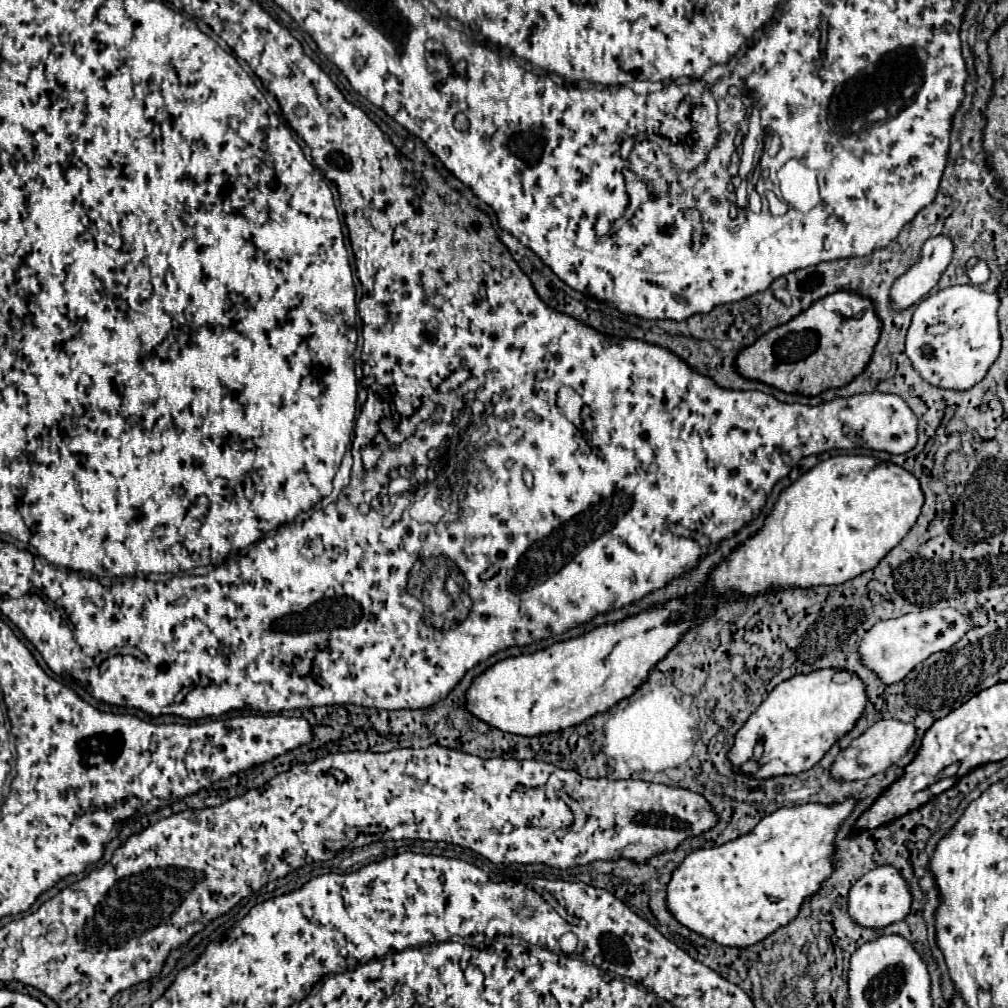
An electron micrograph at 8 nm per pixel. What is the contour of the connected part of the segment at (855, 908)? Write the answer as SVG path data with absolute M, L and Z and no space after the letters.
M879 866L867 872L861 880L857 880L857 884L853 884L849 892L849 914L861 926L883 928L903 920L911 910L911 902L913 902L913 896L901 872L895 866Z

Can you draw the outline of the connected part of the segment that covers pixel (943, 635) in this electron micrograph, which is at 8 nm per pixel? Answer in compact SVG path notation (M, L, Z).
M927 608L917 614L905 614L895 620L877 622L861 640L859 652L867 668L877 672L885 684L895 684L933 652L947 650L957 640L961 640L963 634L971 628L971 624L985 624L985 614L977 610L971 618L963 618L953 608Z

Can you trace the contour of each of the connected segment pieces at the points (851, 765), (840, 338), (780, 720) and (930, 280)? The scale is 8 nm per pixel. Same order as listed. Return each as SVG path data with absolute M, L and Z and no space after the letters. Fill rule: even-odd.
M895 718L879 720L865 734L861 734L857 740L853 740L849 748L839 752L837 760L833 762L831 774L835 778L843 778L843 780L871 778L873 774L887 770L901 756L905 756L909 752L909 748L913 746L913 742L915 742L915 726L911 722L897 722Z
M839 290L827 294L825 298L819 298L817 302L813 302L813 306L809 306L809 310L803 310L795 318L791 318L785 326L769 330L767 334L757 338L755 344L741 350L737 356L737 370L745 378L765 382L783 392L817 396L829 388L847 386L857 374L861 374L861 370L865 370L869 358L873 356L873 346L877 344L879 334L881 334L881 320L873 310L873 300L849 290Z
M833 668L815 670L813 674L795 674L793 678L777 684L769 692L765 702L761 702L761 706L743 724L743 728L735 736L735 744L731 748L729 758L735 766L743 766L747 760L751 760L753 748L757 746L757 742L761 742L763 758L761 758L761 768L757 772L757 778L805 772L805 770L813 768L837 740L841 740L849 730L853 730L857 718L861 718L861 714L865 710L865 702L867 702L865 684L855 674L847 674L845 670L833 670Z
M933 236L923 244L921 258L915 266L911 266L895 284L891 290L893 308L903 310L915 302L919 302L923 296L929 294L929 290L937 284L941 272L949 266L953 256L953 242L949 236Z

